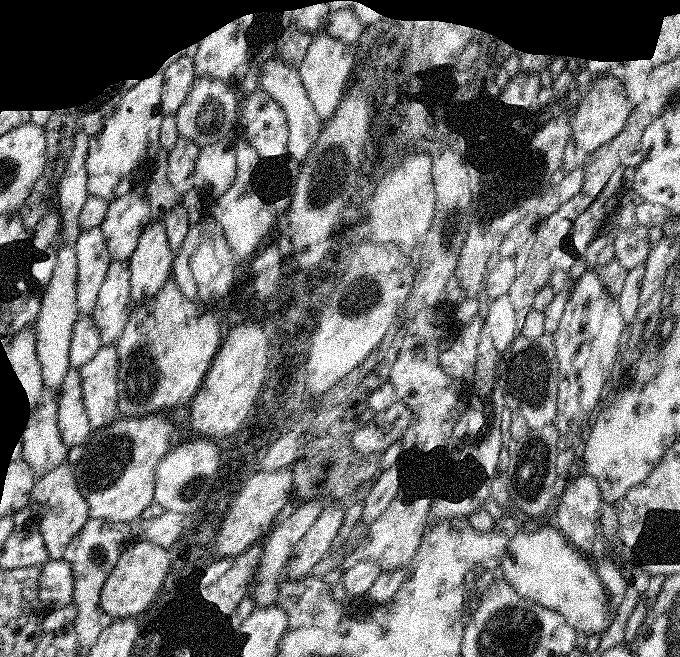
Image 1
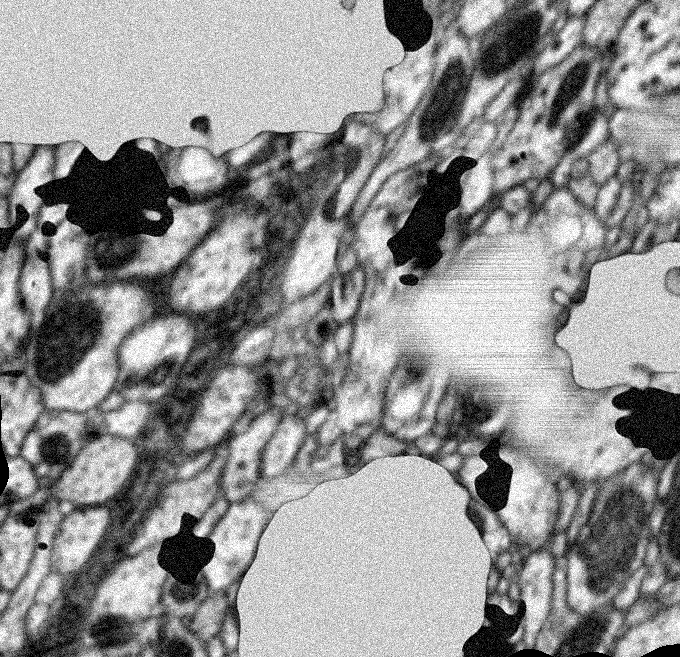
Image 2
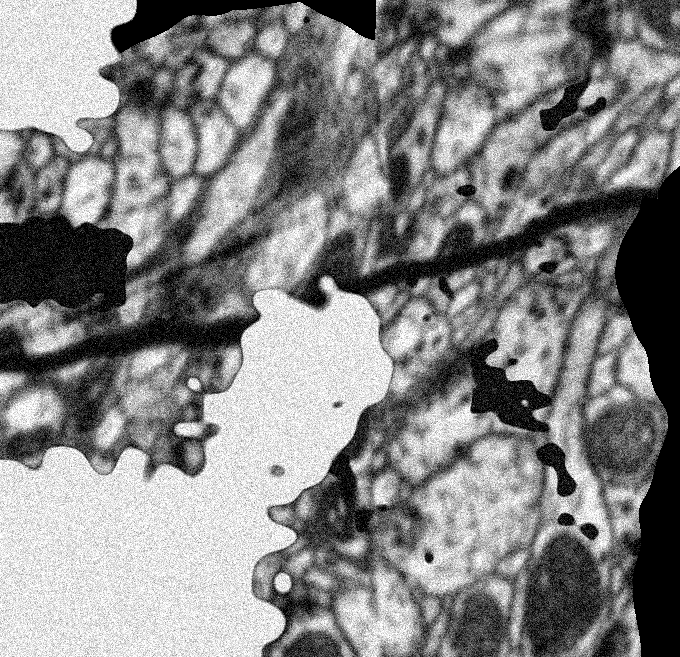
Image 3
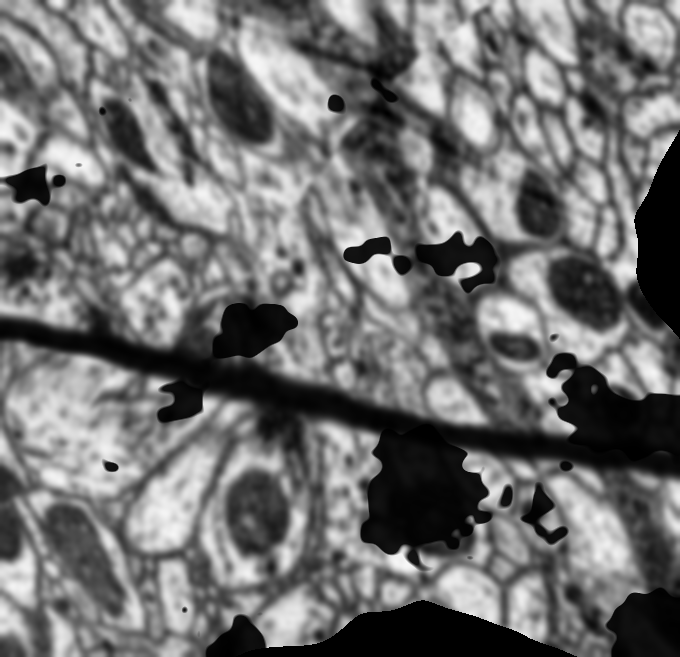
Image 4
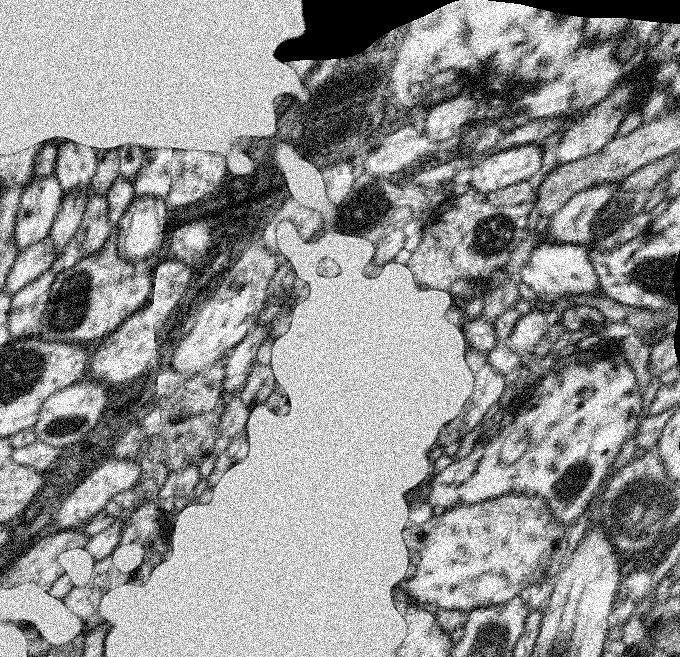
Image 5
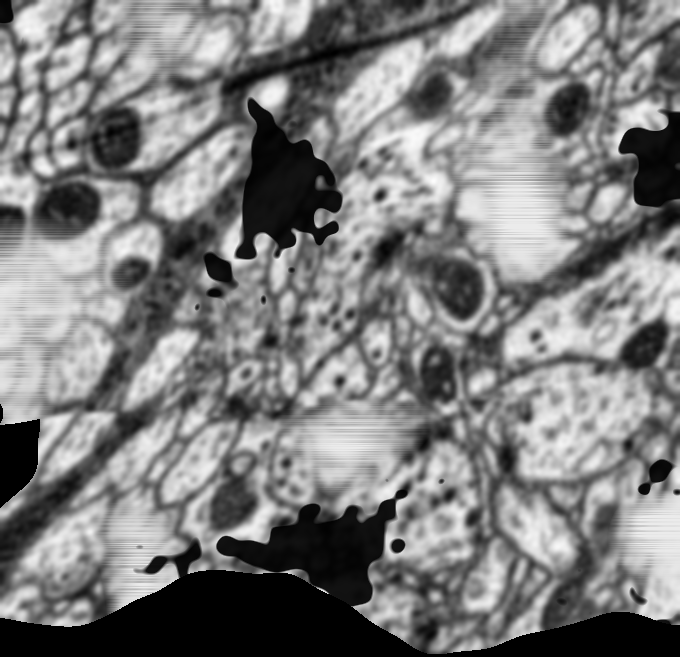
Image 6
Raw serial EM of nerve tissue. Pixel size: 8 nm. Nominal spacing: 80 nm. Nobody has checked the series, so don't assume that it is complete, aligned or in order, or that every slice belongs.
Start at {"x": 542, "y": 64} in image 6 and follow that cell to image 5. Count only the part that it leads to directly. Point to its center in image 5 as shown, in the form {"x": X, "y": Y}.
{"x": 514, "y": 164}

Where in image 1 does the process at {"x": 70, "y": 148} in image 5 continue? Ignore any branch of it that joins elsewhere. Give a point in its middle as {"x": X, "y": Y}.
{"x": 128, "y": 216}

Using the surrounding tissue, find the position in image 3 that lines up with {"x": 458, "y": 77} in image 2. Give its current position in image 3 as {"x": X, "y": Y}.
{"x": 348, "y": 247}

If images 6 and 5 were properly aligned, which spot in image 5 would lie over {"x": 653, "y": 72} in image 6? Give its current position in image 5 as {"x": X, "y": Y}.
{"x": 581, "y": 225}

